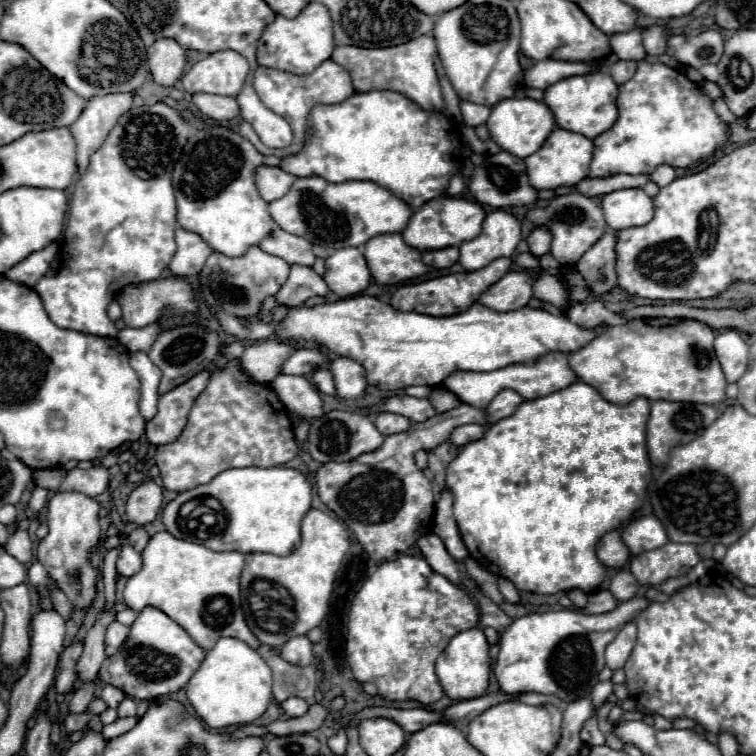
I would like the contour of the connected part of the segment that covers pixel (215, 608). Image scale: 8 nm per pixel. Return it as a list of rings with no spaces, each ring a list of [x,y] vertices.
[[[162,530],[150,538],[142,552],[142,570],[128,578],[124,588],[124,602],[136,614],[146,606],[154,606],[178,622],[196,644],[210,650],[218,638],[232,636],[258,648],[260,642],[244,622],[240,606],[240,572],[244,554],[240,552],[214,552],[202,544],[192,544],[174,538]]]

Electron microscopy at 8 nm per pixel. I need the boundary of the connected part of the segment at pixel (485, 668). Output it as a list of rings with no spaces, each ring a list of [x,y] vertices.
[[[482,628],[460,632],[450,640],[446,650],[436,660],[436,676],[452,700],[470,700],[486,694],[490,680],[490,646]]]

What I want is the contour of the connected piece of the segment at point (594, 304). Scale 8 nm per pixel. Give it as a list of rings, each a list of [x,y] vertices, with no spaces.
[[[592,300],[592,302],[580,302],[580,304],[572,304],[572,308],[568,310],[568,318],[586,330],[596,330],[600,326],[616,326],[620,322],[626,322],[626,318],[622,318],[620,314],[610,312],[600,300]]]

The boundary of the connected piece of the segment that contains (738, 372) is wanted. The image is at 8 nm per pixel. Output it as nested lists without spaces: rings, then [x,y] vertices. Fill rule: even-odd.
[[[722,330],[714,340],[714,350],[726,376],[726,382],[736,382],[748,366],[748,344],[738,332]]]

